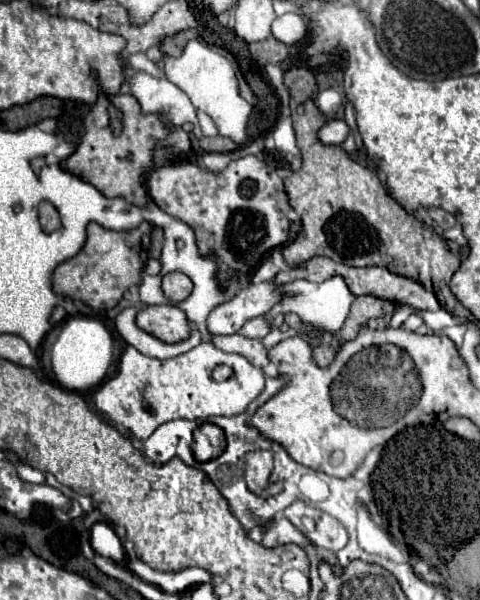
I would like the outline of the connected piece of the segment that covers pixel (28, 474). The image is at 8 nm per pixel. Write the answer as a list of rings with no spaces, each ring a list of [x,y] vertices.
[[[18,464],[18,466],[16,466],[16,472],[18,472],[18,476],[20,476],[22,480],[26,480],[26,482],[34,482],[34,484],[42,484],[42,482],[44,482],[44,474],[42,474],[40,470],[28,466],[28,464]]]

